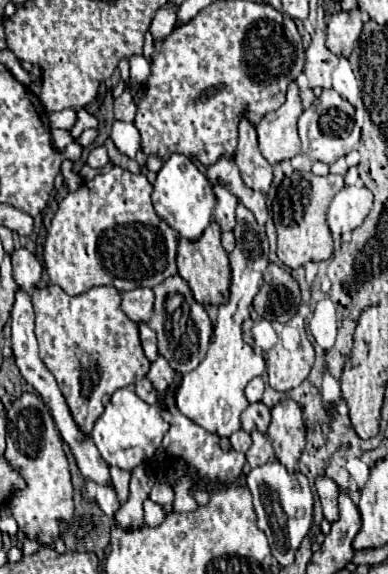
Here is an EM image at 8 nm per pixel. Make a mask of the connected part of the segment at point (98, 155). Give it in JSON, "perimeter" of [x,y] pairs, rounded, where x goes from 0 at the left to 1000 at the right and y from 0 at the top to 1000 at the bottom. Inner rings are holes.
{"perimeter":[[[271,254],[240,258],[240,261],[229,265],[229,272],[224,272],[224,286],[229,286],[235,293],[265,293],[276,282],[281,282],[281,272],[276,272]]]}

